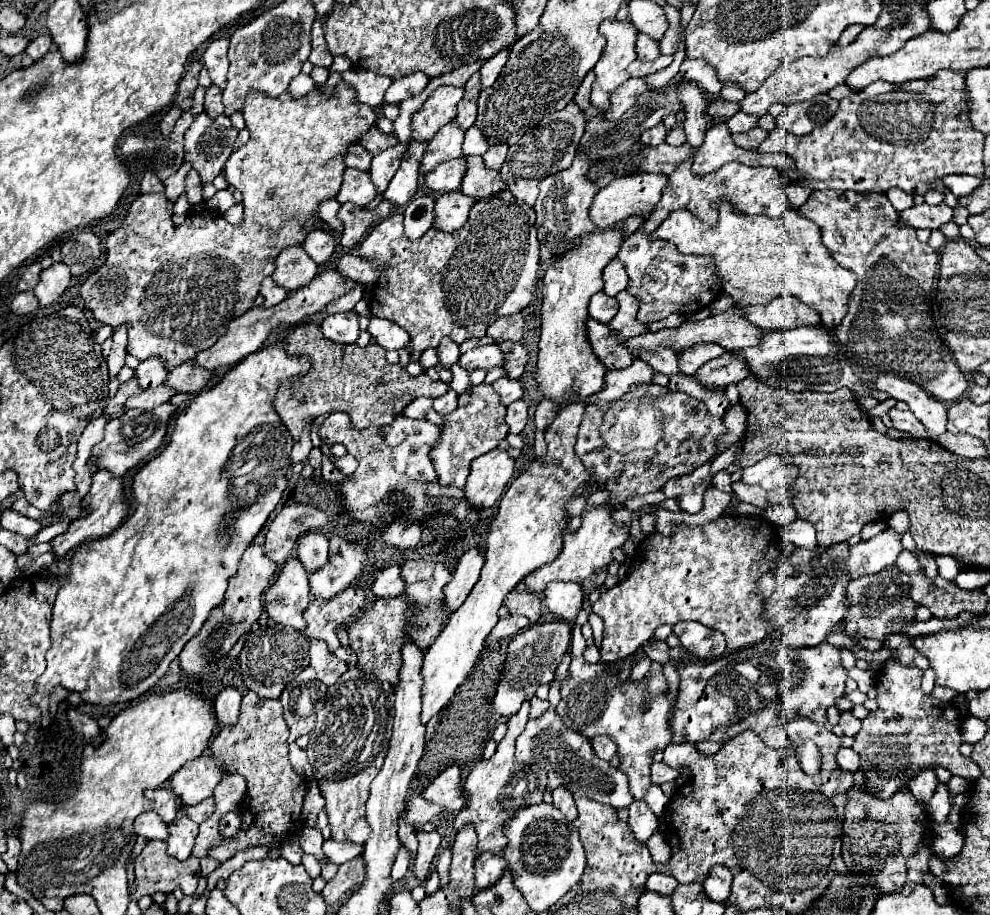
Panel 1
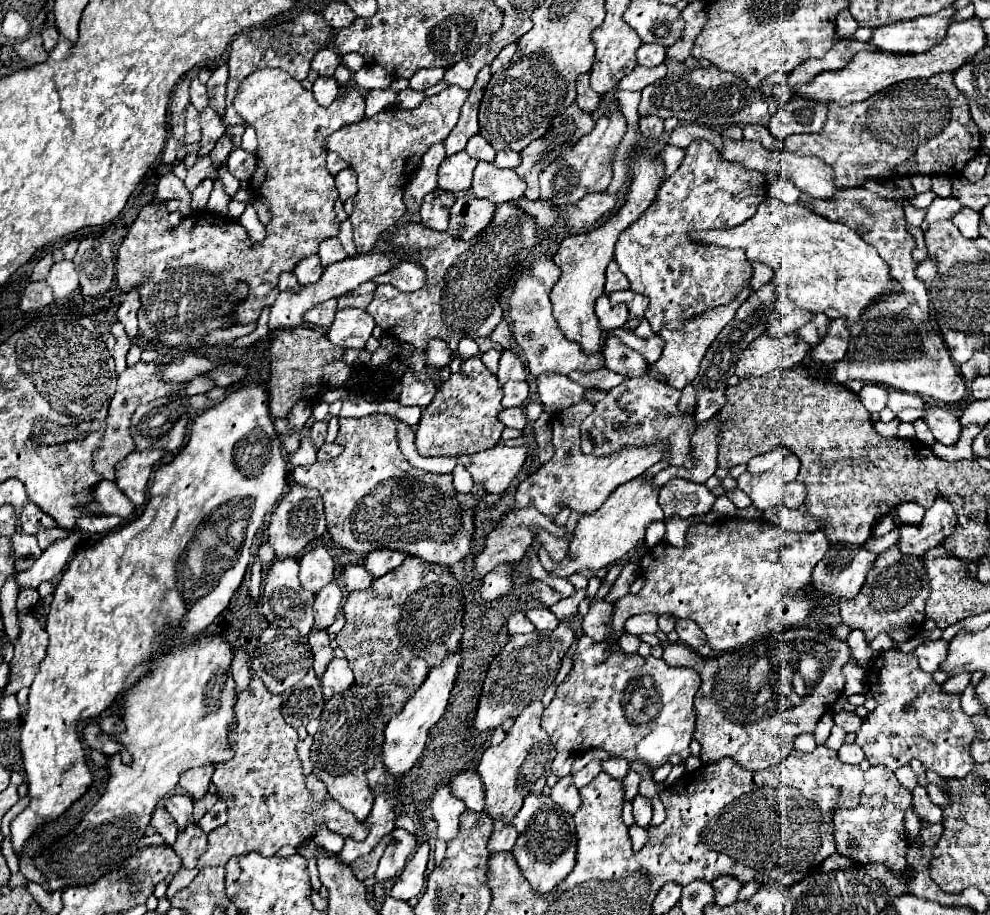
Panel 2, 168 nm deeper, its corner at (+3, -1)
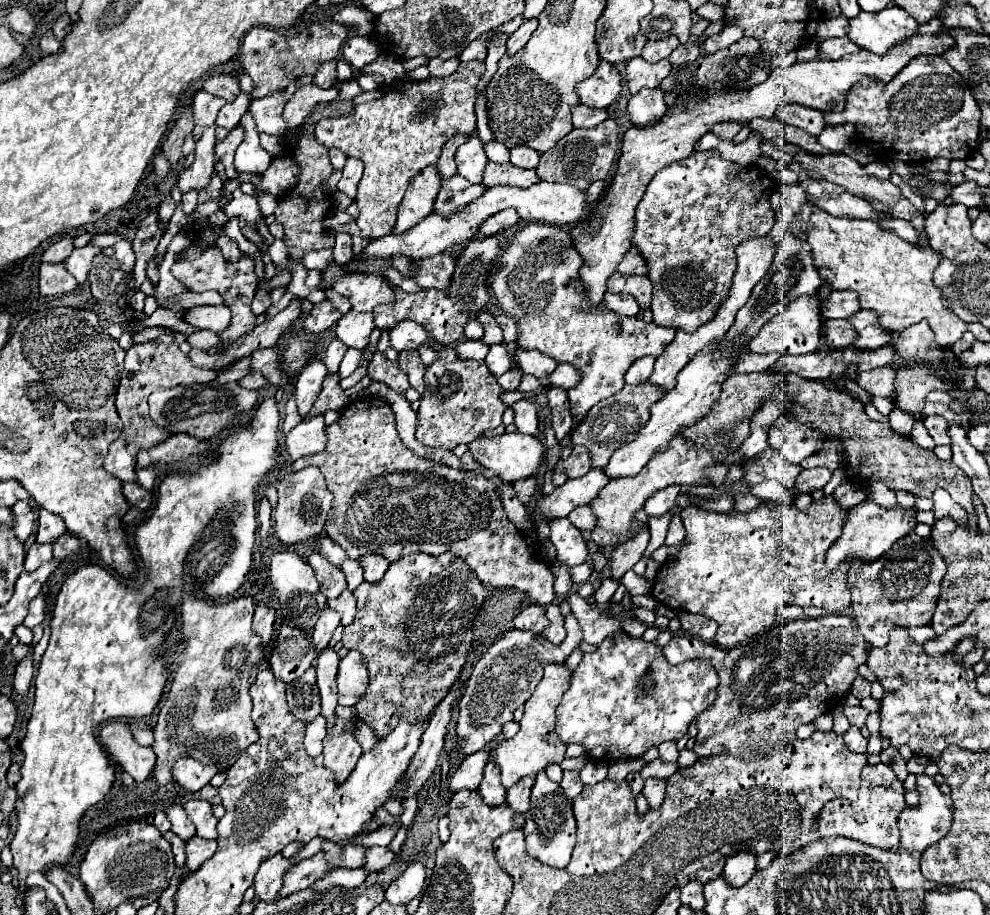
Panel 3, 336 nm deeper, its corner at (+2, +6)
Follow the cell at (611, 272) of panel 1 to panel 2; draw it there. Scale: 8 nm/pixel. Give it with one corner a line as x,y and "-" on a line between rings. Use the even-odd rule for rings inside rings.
611,261
607,265
607,283
605,283
605,293
613,293
613,291
623,291
629,289
629,281
627,277
619,271
619,265
615,261

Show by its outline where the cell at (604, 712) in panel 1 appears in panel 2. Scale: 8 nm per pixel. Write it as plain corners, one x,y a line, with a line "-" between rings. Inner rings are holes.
583,635
577,643
575,651
575,667
565,677
565,681
557,687
555,699
543,711
541,727
549,733
557,751
589,751
603,749
609,755
627,759
627,761
643,761
651,769
669,761
671,755
679,753
681,757
689,757
689,743
695,731
695,707
693,699
701,687
699,673
695,669
675,669
669,667
663,659
641,657
639,653
625,653
619,643
595,643
587,635

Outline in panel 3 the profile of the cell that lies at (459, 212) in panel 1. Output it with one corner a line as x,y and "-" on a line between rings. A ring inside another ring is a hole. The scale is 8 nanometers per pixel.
506,208
500,210
496,214
492,214
490,218
486,218
480,226
478,226
478,236
492,236
496,232
502,232
510,226
514,226
520,220
520,216
516,216
514,208

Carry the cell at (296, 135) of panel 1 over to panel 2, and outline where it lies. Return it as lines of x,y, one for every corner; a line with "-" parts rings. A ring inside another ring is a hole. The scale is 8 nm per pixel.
259,69
241,83
239,93
235,97
235,109
257,131
259,139
257,169
251,177
251,189
271,205
273,221
267,225
265,241
253,243
239,223
225,217
217,217
209,211
197,211
189,215
177,229
171,229
167,227
169,211
165,203
151,203
135,219
117,253
117,295
129,293
135,285
139,287
139,335
163,343
167,347
177,347
183,343
193,345
201,341
211,329
221,329
227,321
225,311
233,311
239,325
257,321
265,307
265,297
277,287
279,275
285,271
293,271
295,263
319,251
319,243
323,239
337,237
339,233
339,219
333,209
333,203
339,199
339,195
335,187
335,177
325,169
327,151
323,147
323,141
341,127
359,123
365,117
365,101
361,91
357,87
351,87
345,99
337,97
329,107
321,107
315,101
313,91
303,89
301,83
291,79
285,71
-
237,281
249,283
249,297
233,309
229,297
233,295

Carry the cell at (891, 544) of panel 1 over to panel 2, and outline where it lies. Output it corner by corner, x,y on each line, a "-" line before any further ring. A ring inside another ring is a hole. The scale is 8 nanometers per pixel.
939,497
931,509
927,509
921,525
905,525
901,527
901,541
897,547
905,555
923,557
931,547
941,545
955,531
955,511
947,499

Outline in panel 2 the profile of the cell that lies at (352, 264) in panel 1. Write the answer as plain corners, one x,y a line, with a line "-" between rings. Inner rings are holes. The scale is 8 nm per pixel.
403,261
395,271
375,277
375,283
389,283
399,291
417,291
425,285
425,281
427,281
427,275
423,267
419,267
419,263
413,263
413,261

